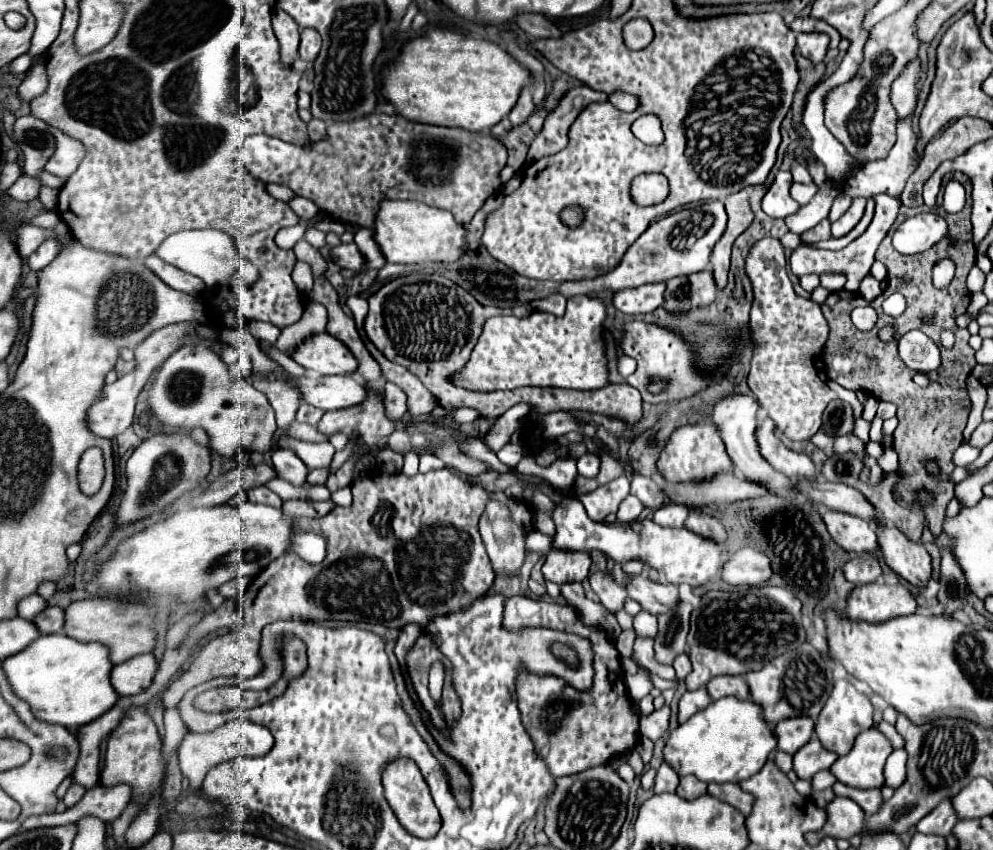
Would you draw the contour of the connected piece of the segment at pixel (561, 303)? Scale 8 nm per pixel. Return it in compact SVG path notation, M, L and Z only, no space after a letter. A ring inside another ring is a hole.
M552 294L547 298L534 300L533 310L540 310L561 317L565 313L567 299L560 294Z

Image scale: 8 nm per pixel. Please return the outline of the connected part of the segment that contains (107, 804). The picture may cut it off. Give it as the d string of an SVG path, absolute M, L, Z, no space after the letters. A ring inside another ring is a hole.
M96 785L86 791L86 795L70 809L62 813L50 813L50 815L36 815L22 823L22 831L32 831L40 827L58 827L76 823L86 815L98 817L104 823L114 821L120 817L124 807L130 803L130 787L128 785L116 785L116 787L102 787Z

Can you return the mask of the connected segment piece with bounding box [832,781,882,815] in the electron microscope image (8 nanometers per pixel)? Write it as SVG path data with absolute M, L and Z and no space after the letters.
M834 783L834 793L836 795L842 795L842 797L848 797L856 803L862 805L862 809L866 809L866 813L870 815L872 811L878 811L878 807L882 805L882 795L880 795L880 789L866 789L866 791L858 791L854 787L846 787L842 783Z

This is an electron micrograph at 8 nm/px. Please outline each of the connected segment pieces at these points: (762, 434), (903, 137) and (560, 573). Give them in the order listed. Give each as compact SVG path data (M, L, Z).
M762 417L758 427L758 445L768 463L788 475L790 479L816 479L816 467L806 453L796 453L788 449L774 435L774 421L770 417Z
M910 117L906 121L900 121L898 123L898 141L896 145L892 147L890 155L882 161L876 161L876 163L868 163L864 165L854 177L850 177L848 181L842 183L842 189L846 195L852 195L852 197L870 197L870 195L878 195L882 191L886 191L888 195L900 195L902 189L904 189L904 183L906 179L910 177L910 173L916 171L916 155L914 155L914 143L916 143L916 133L912 133L912 127L910 127Z
M550 551L542 565L546 581L564 585L574 581L584 581L590 573L590 555L572 551Z

